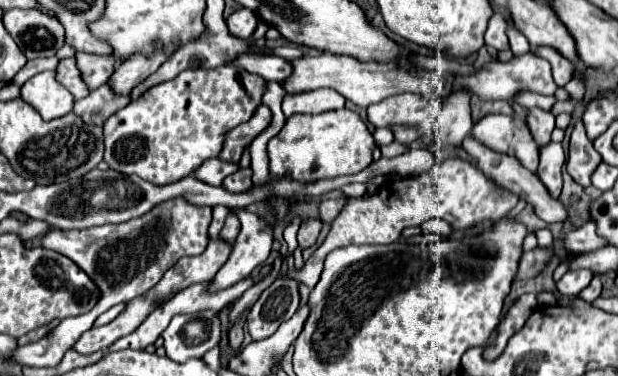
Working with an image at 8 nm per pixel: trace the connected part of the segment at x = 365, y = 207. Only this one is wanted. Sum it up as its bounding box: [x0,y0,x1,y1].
[289,157,519,289]

